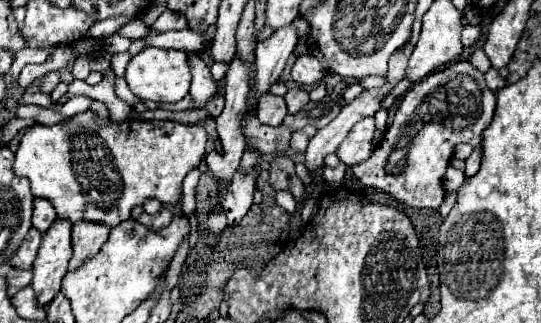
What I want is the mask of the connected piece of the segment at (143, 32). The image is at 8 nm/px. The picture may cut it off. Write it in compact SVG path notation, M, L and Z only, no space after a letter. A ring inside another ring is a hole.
M135 18L123 26L117 34L134 40L146 37L150 30L151 28L147 27L140 18Z

